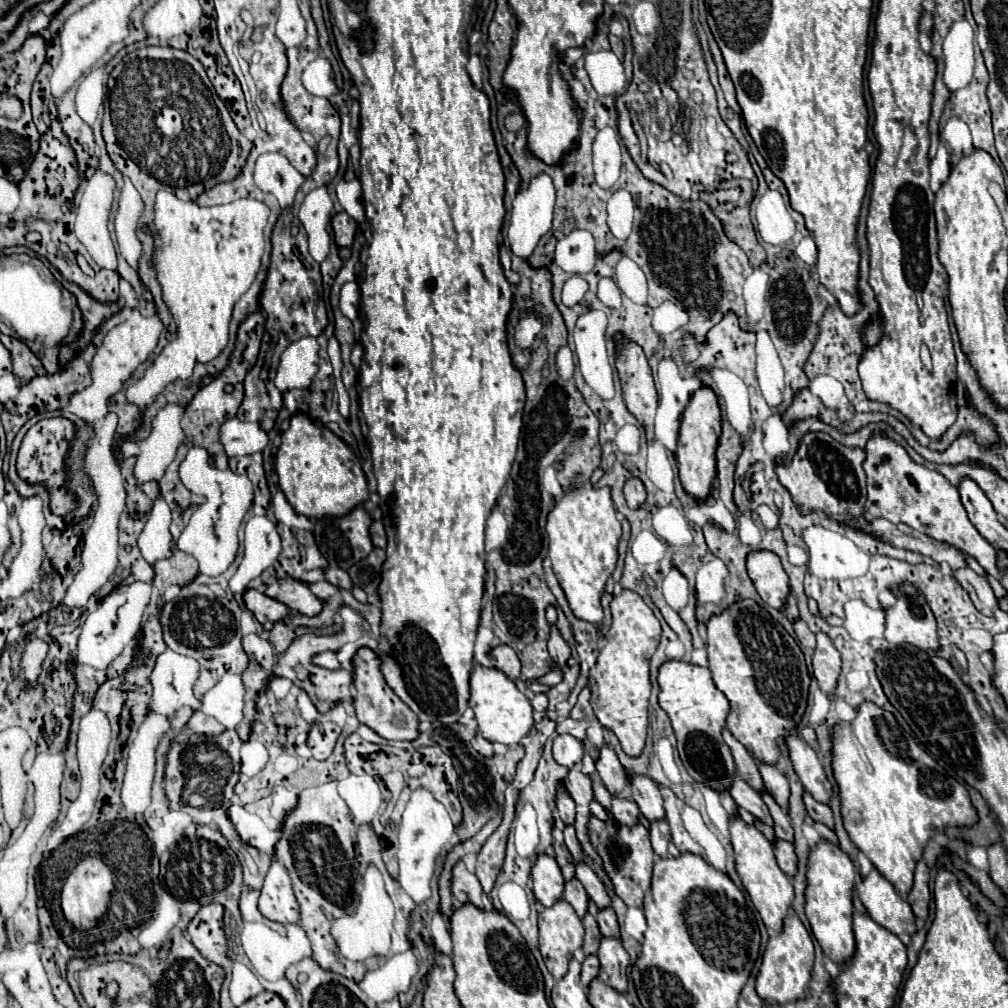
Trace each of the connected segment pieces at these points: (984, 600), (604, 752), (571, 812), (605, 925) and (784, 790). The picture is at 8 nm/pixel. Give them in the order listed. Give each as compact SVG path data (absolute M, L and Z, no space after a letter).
M972 568L954 570L954 578L970 594L978 612L982 612L984 616L994 616L994 610L998 608L998 600L996 600L996 596L994 596L986 578L978 576Z
M604 746L600 750L600 758L596 762L596 770L604 782L604 786L608 788L608 792L612 796L618 796L624 792L624 788L628 786L628 776L616 756L616 752L610 746Z
M560 786L560 794L556 798L556 806L558 806L558 814L560 814L560 820L570 826L574 824L574 818L576 818L576 806L574 806L574 800L570 798L570 794L566 792L564 786Z
M612 908L600 910L598 916L596 916L596 922L600 926L602 936L606 936L606 938L620 938L620 926L618 926L618 920L616 920L616 912Z
M758 764L760 774L764 778L766 784L766 792L772 794L772 798L778 802L778 806L782 810L788 808L788 796L790 796L790 786L788 786L788 778L776 768L776 766L768 766L768 764Z

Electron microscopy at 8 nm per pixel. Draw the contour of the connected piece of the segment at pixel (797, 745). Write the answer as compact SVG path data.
M796 734L788 736L786 744L790 750L794 770L800 776L806 792L812 794L814 800L828 804L832 798L832 784L830 784L820 760L818 760L816 752Z

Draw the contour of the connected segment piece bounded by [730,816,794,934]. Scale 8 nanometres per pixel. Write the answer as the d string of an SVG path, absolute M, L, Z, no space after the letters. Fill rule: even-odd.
M736 816L730 820L730 832L732 832L734 854L736 854L736 870L742 880L742 886L748 890L750 900L756 906L756 910L760 912L764 924L772 932L780 934L784 918L786 918L786 914L792 906L792 900L794 900L792 880L780 870L772 844L764 838L764 834L756 826L748 826L742 818Z

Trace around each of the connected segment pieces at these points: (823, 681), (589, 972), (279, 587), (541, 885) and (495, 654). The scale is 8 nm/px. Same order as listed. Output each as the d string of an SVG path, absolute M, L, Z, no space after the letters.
M818 632L816 634L816 650L814 650L814 658L812 658L812 664L814 664L814 676L820 684L820 690L832 698L834 696L834 690L836 690L836 678L840 674L840 654L838 650L834 648L832 640Z
M588 956L588 958L584 958L584 962L582 962L582 986L588 988L588 984L598 976L598 972L600 972L598 956Z
M284 578L266 588L266 596L286 604L290 610L304 616L318 616L322 612L322 602L310 592L310 588L294 578Z
M542 854L532 868L532 890L542 906L556 904L564 894L564 876L554 858Z
M496 646L490 651L490 656L494 668L498 668L500 672L504 672L510 680L518 680L520 678L520 660L516 656L516 652L510 646Z

